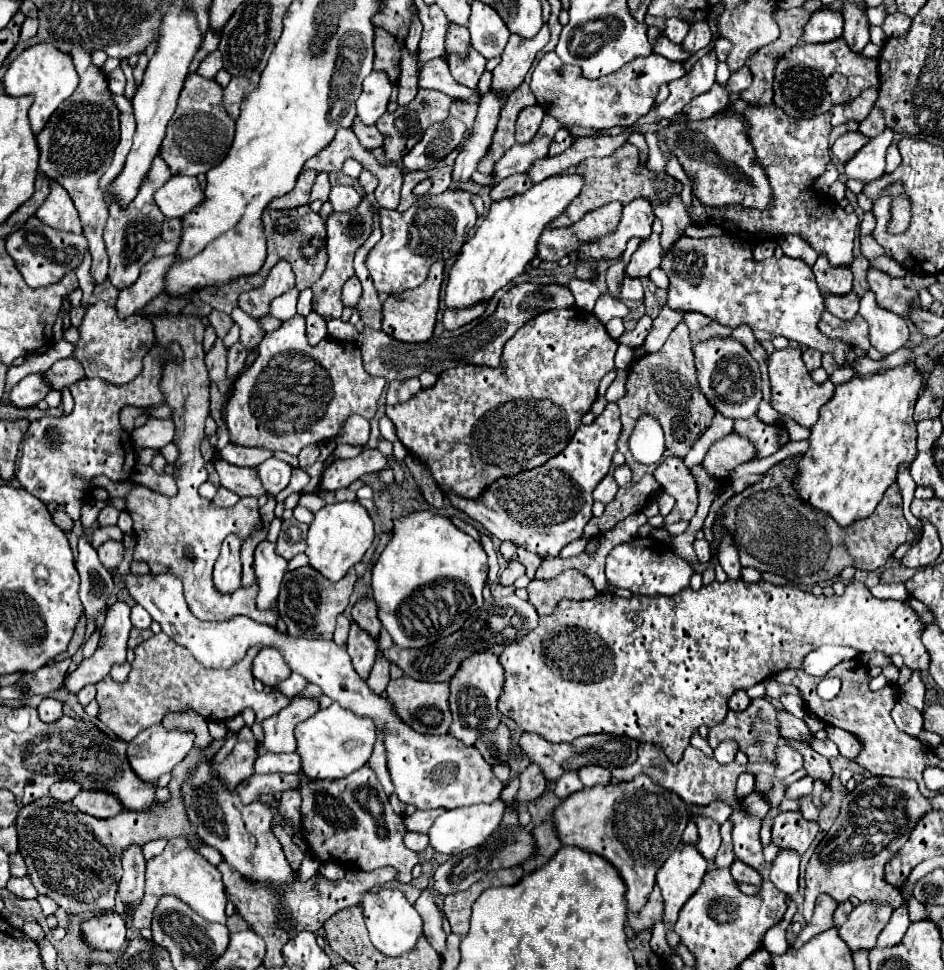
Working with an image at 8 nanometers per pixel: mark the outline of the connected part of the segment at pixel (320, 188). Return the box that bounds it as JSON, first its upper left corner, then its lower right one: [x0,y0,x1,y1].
[310,173,330,201]

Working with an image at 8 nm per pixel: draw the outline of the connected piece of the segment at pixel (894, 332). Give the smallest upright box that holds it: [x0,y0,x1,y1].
[858,289,908,355]

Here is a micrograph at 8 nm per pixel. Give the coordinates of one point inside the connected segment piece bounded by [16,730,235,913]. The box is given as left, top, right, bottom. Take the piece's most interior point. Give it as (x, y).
(73, 858)

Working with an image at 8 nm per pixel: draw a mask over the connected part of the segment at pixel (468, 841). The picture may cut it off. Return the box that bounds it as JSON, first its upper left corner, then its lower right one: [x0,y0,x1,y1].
[428,799,508,855]

